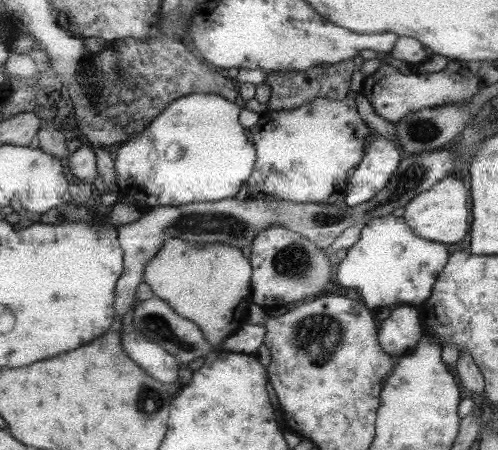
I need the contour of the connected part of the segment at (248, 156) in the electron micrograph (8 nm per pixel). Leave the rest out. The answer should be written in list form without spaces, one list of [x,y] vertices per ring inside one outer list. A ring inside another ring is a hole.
[[[193,93],[171,101],[145,129],[121,143],[113,158],[116,185],[138,208],[215,202],[237,194],[249,178],[256,150],[237,124],[239,106],[222,95]],[[177,144],[181,156],[167,160],[167,146]]]

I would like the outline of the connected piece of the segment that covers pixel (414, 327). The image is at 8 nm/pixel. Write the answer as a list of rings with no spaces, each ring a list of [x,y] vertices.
[[[403,305],[395,308],[393,312],[382,314],[382,316],[387,316],[383,322],[380,322],[379,328],[379,342],[382,344],[382,349],[396,358],[413,352],[423,335],[422,324],[417,318],[415,308]]]

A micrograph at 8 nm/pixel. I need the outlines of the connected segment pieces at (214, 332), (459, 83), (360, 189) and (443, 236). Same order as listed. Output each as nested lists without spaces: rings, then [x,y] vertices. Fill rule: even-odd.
[[[169,238],[146,265],[141,278],[154,297],[164,300],[179,316],[191,320],[204,339],[215,346],[246,323],[246,310],[252,303],[253,288],[249,288],[252,273],[253,268],[235,246]],[[209,312],[213,314],[211,318],[217,316],[217,320],[209,320]]]
[[[390,61],[381,62],[376,70],[364,77],[360,94],[365,96],[373,112],[393,125],[402,121],[403,117],[413,114],[423,108],[453,105],[474,96],[482,87],[477,76],[473,76],[461,64],[449,61],[449,64],[436,73],[413,72],[408,75],[401,74]]]
[[[371,135],[362,160],[351,176],[345,179],[344,195],[340,202],[353,207],[369,201],[385,188],[398,168],[399,160],[401,156],[393,144],[393,138]]]
[[[454,174],[442,178],[425,192],[418,193],[417,197],[413,197],[402,208],[406,225],[419,238],[430,239],[431,242],[455,244],[461,236],[467,234],[467,228],[470,228],[467,226],[467,190],[459,180],[455,180]]]

